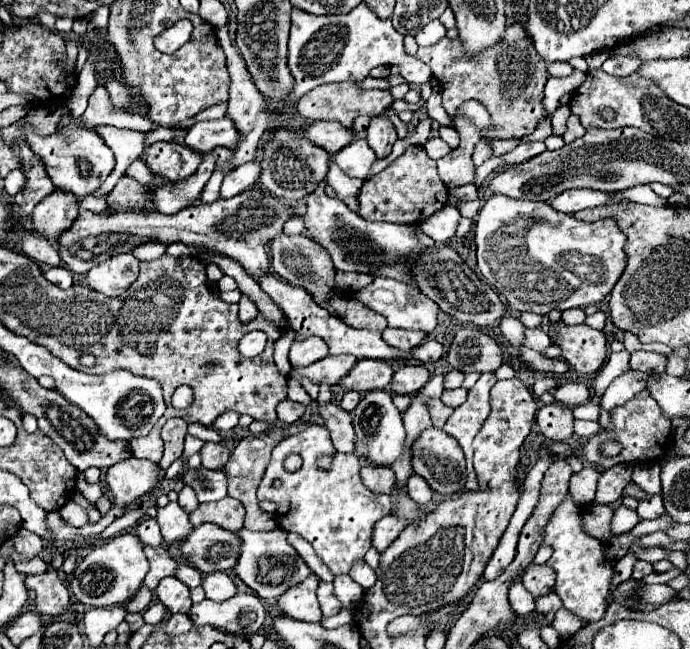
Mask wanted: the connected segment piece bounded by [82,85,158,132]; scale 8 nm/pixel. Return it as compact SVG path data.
M98 85L96 91L90 95L90 103L88 109L84 111L82 119L86 125L94 127L94 125L114 125L114 127L126 127L135 131L147 132L156 129L158 126L148 119L144 119L142 115L132 115L132 113L124 113L118 111L110 105L110 95L106 91L104 85Z

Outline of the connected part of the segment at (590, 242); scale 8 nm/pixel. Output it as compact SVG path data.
M492 195L486 201L486 205L482 207L482 211L478 213L478 219L476 219L476 247L478 247L476 255L478 255L478 267L480 267L482 277L486 279L486 283L492 289L496 289L508 301L508 307L514 309L514 311L534 311L534 313L540 313L540 315L548 315L552 309L566 311L566 309L574 309L574 307L582 309L586 305L600 303L612 291L612 287L616 285L616 281L622 275L622 269L626 265L626 255L622 251L622 247L624 247L624 235L618 229L618 225L614 225L614 221L586 223L586 221L578 221L576 217L572 217L568 213L556 211L546 201L520 201L520 199L508 199L508 197L502 197L502 195Z

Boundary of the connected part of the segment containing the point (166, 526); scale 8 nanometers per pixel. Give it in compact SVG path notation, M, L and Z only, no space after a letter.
M170 501L166 507L158 509L156 515L160 529L162 529L162 537L166 543L182 543L186 535L192 533L194 525L190 523L190 517L186 511L182 511L182 507L174 501Z

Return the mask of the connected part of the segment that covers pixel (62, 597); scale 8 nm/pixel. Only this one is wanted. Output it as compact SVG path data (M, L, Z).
M50 569L44 575L28 575L26 585L36 591L36 611L40 615L58 617L70 609L70 593L66 585L58 579L56 569Z

